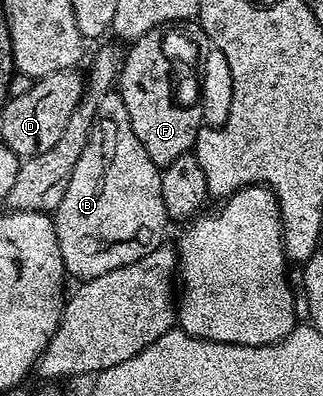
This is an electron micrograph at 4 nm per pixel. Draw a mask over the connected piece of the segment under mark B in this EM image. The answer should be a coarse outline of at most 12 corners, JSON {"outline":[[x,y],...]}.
{"outline":[[118,91],[53,219],[66,275],[164,243],[161,168]]}

